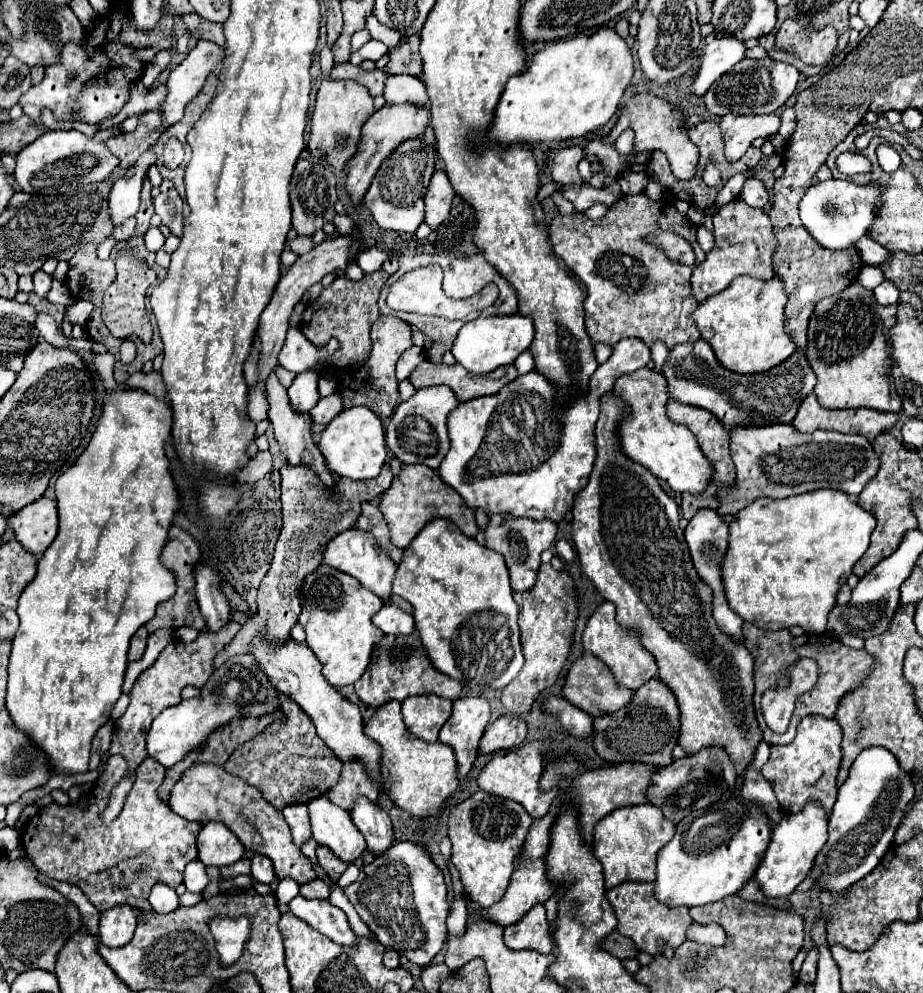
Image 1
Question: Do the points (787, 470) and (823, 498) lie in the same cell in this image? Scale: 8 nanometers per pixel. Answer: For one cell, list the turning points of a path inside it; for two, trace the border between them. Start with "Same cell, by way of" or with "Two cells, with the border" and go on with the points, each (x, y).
Two cells, with the border (734, 516), (738, 511), (741, 511), (750, 503), (762, 497), (781, 499), (825, 488), (844, 491), (852, 499), (856, 499)

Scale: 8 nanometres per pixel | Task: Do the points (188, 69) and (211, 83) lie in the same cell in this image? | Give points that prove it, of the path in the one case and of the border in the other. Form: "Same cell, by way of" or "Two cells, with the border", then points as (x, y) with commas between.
Two cells, with the border (168, 128), (183, 119), (187, 104), (193, 98), (196, 98), (196, 95), (202, 90), (206, 79), (212, 73), (218, 73)

